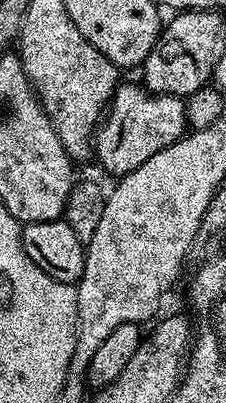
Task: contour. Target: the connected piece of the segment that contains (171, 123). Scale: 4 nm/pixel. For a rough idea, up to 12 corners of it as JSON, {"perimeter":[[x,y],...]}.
{"perimeter":[[117,86],[94,158],[123,176],[183,138],[183,97]]}

